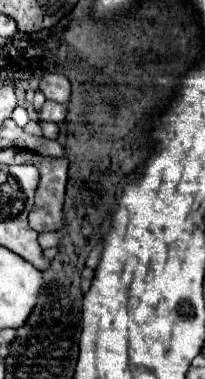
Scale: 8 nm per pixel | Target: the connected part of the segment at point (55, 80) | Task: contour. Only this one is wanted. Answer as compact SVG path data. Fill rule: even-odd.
M60 73L42 75L40 91L50 101L58 101L58 103L68 103L70 101L70 81Z

